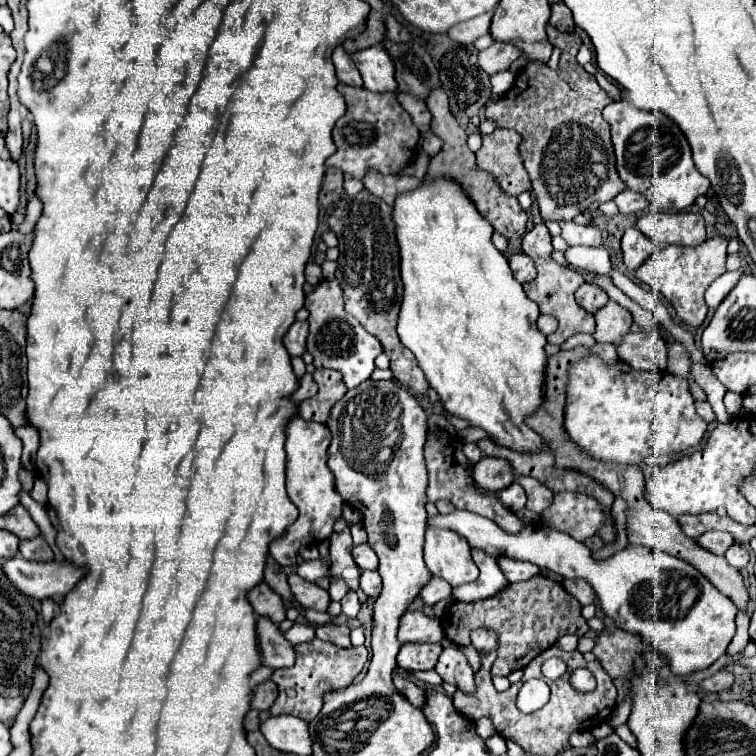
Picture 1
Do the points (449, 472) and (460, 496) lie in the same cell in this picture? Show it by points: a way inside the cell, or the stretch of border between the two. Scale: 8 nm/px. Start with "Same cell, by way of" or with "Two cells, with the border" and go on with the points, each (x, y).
Same cell, by way of (454, 484)

